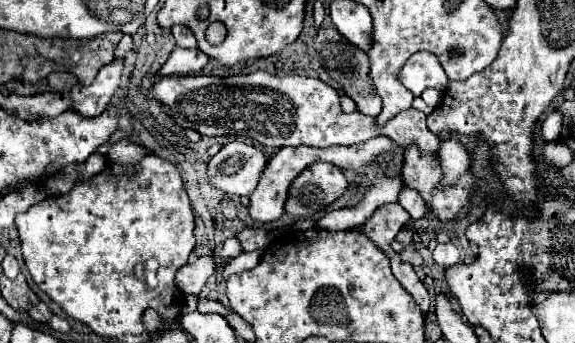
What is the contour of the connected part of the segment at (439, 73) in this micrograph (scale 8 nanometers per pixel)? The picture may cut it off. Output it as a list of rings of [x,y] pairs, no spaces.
[[[418,52],[406,62],[404,70],[400,70],[400,82],[414,92],[414,96],[420,96],[426,88],[446,90],[448,76],[432,52]]]

